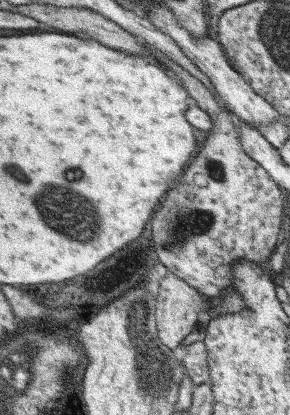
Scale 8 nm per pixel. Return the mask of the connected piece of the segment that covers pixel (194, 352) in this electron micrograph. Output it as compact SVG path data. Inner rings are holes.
M204 340L189 344L189 346L179 347L176 354L193 384L203 385L203 383L211 381L210 351Z

